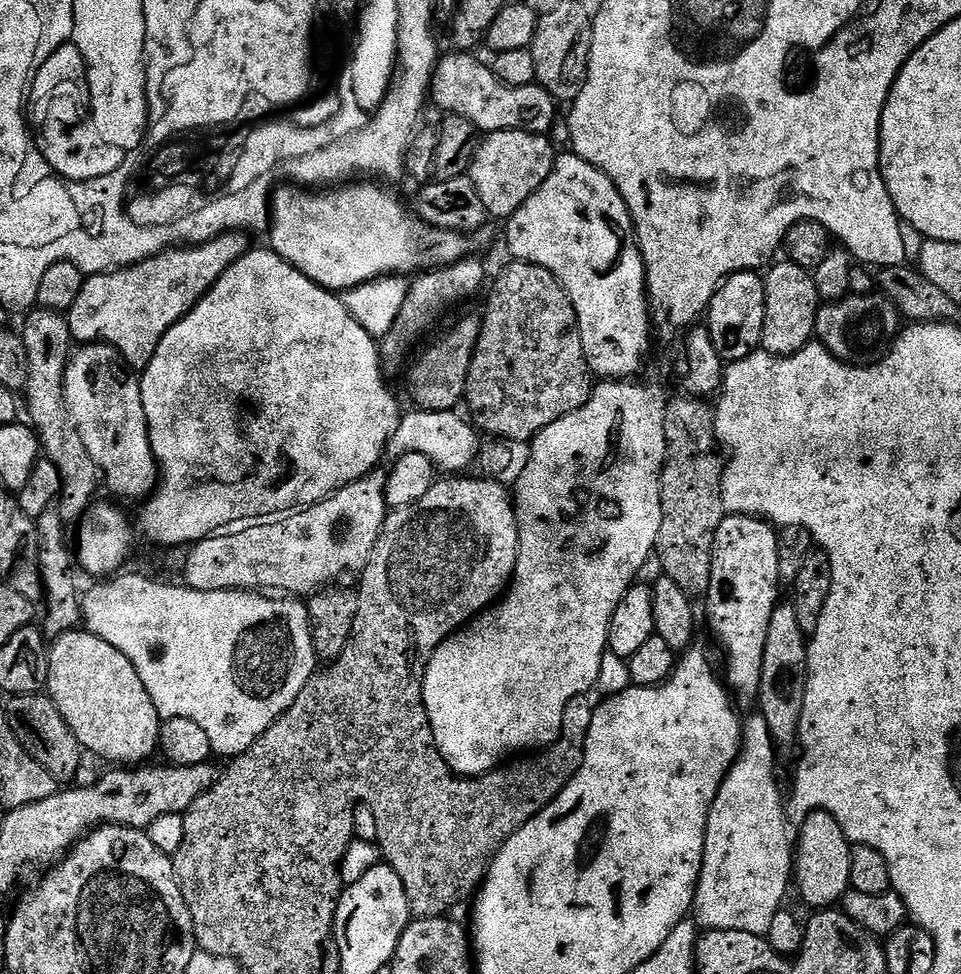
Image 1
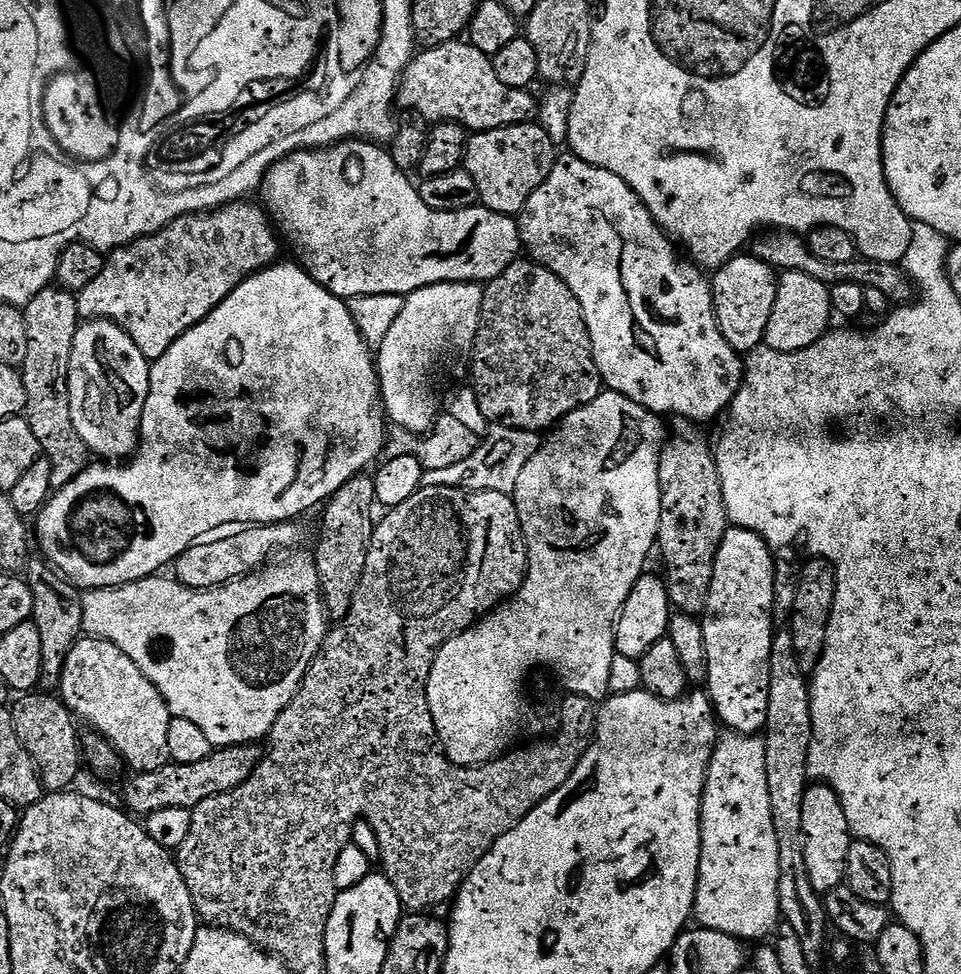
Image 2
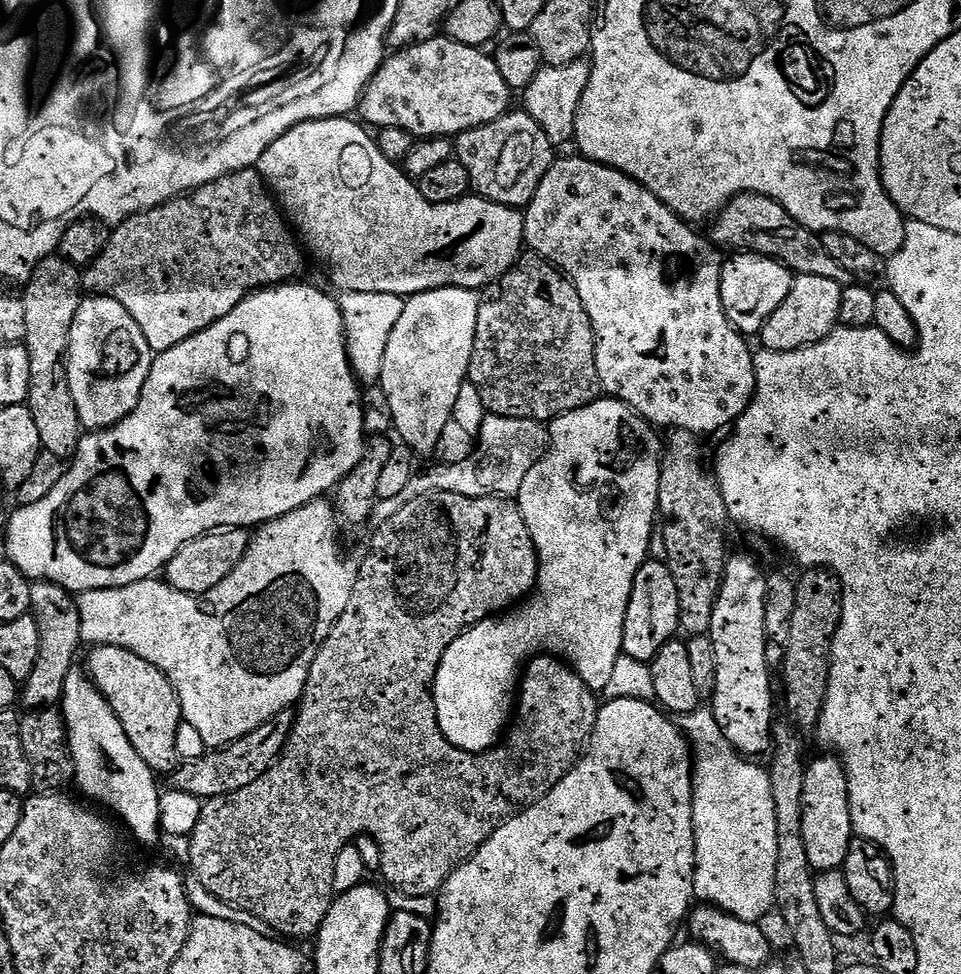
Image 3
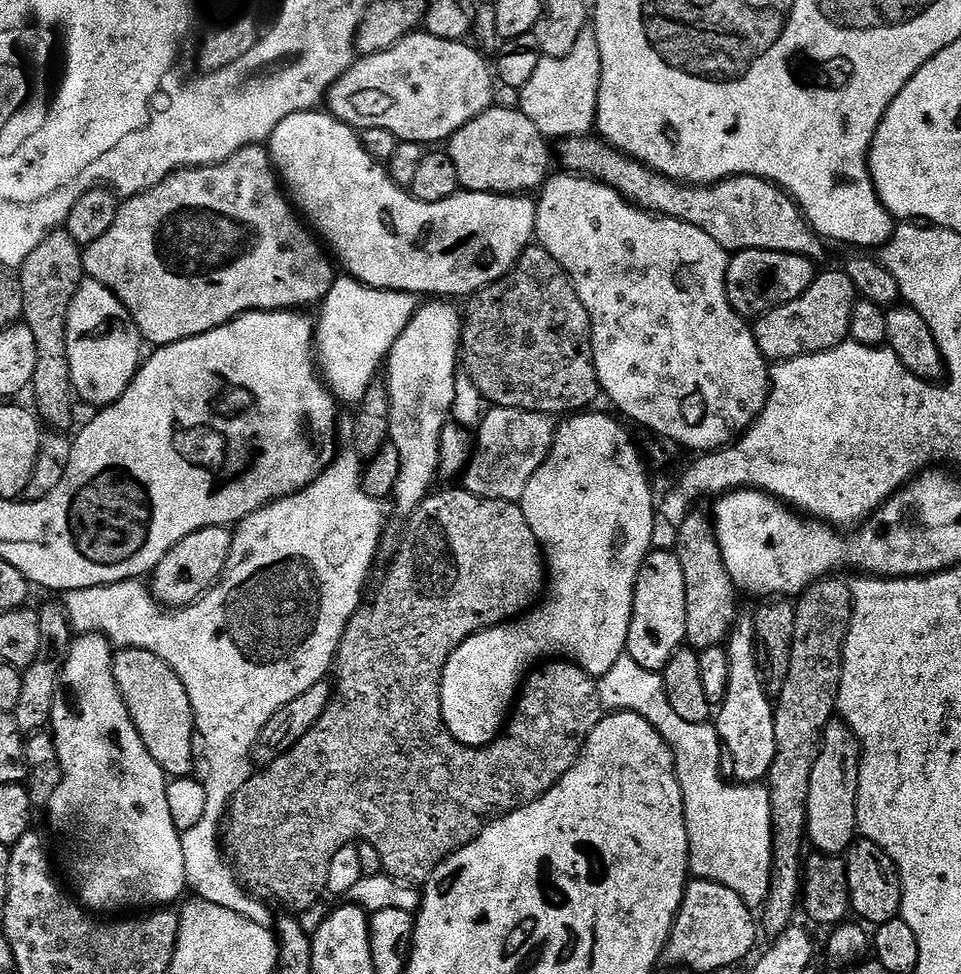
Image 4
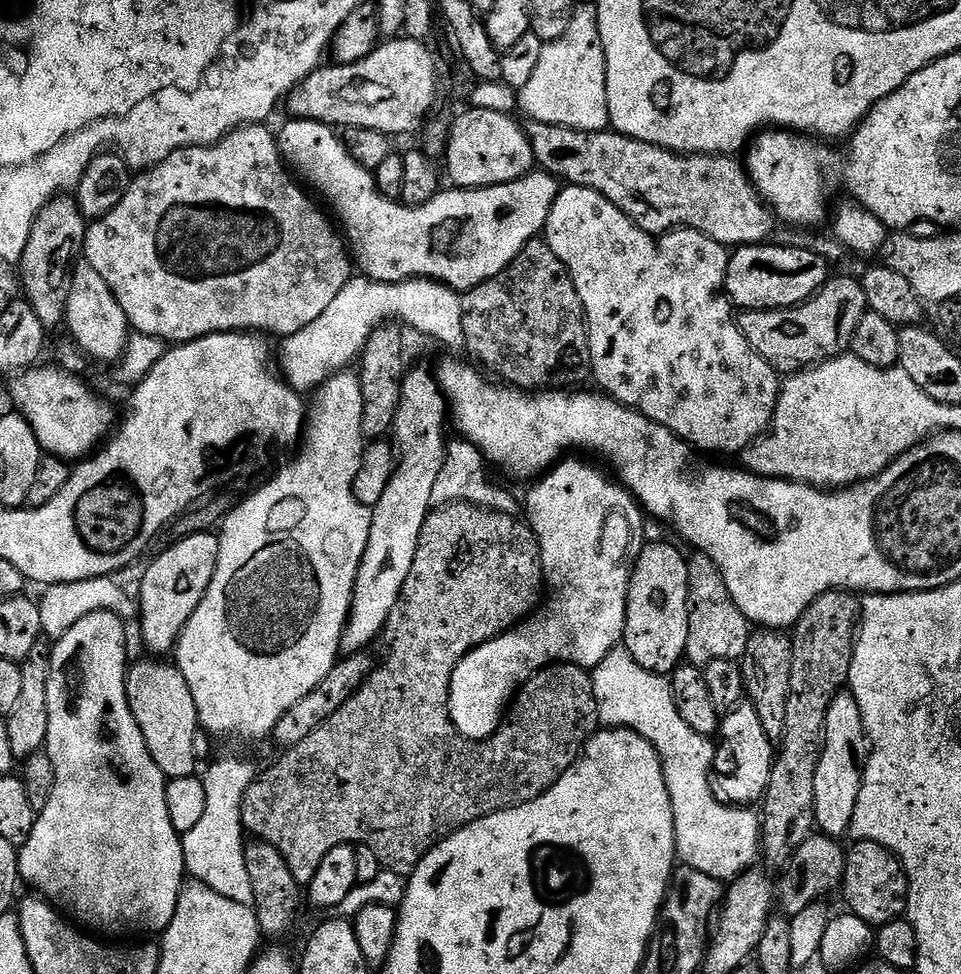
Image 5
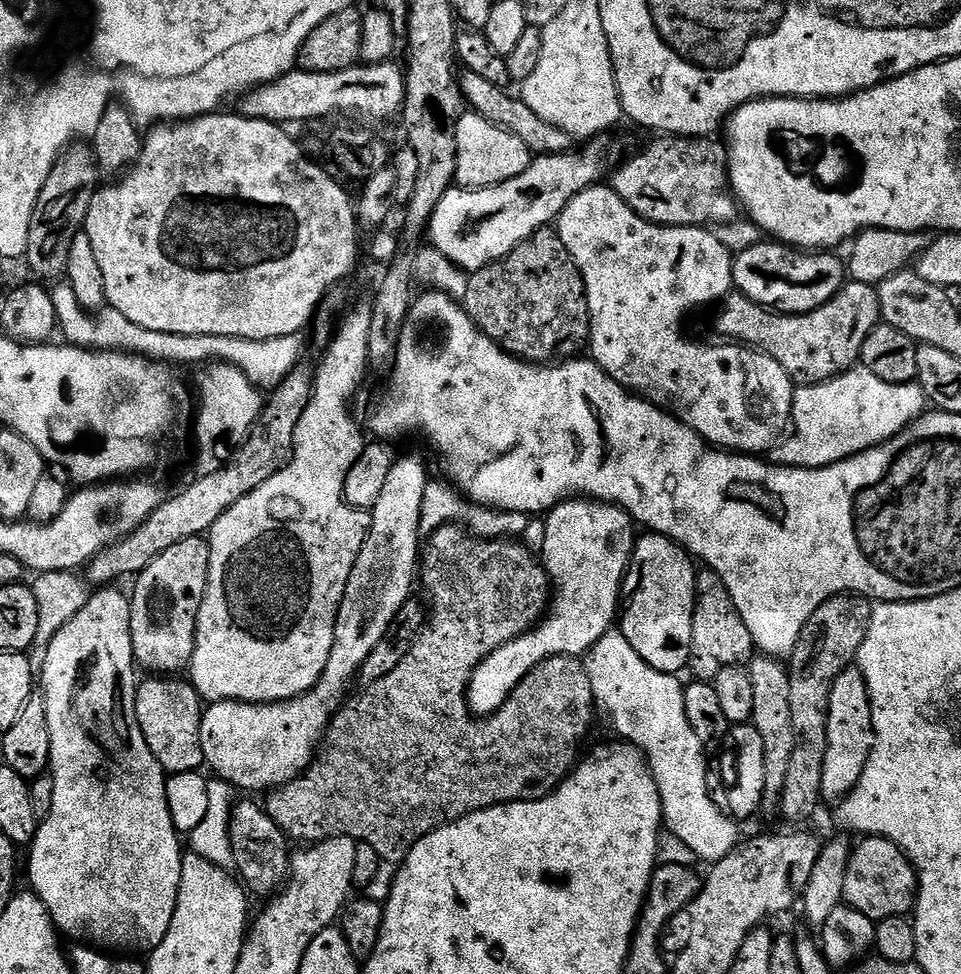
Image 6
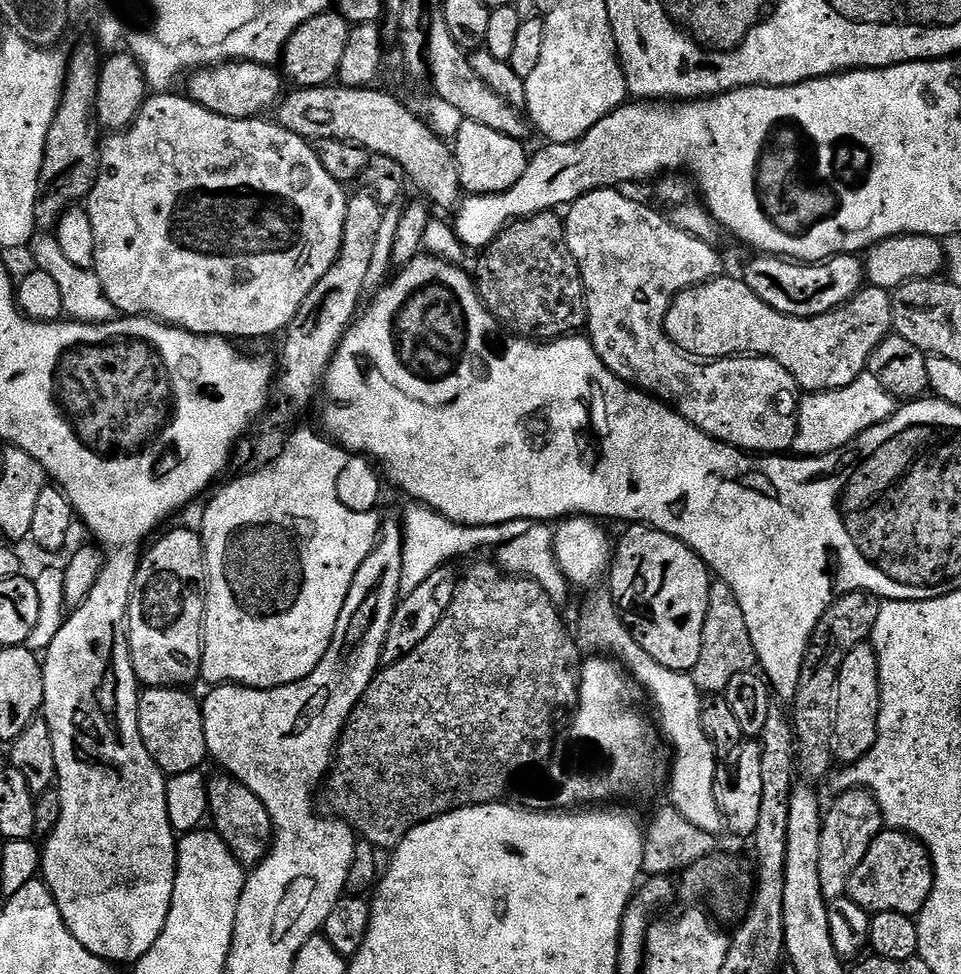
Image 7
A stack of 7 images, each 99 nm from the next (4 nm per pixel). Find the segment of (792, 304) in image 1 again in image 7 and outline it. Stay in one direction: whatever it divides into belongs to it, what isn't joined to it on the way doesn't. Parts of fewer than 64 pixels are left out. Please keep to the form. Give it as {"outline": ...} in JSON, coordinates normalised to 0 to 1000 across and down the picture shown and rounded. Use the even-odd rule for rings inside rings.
{"outline":[[[750,281],[744,287],[736,287],[734,292],[724,292],[721,296],[710,298],[699,308],[699,312],[695,315],[695,321],[691,328],[691,338],[695,346],[703,352],[703,356],[717,367],[723,368],[729,372],[740,372],[742,370],[757,370],[764,366],[795,366],[799,370],[810,372],[810,376],[814,376],[814,380],[818,380],[822,384],[822,388],[826,388],[829,399],[836,400],[838,403],[846,402],[867,402],[873,398],[884,396],[884,392],[889,392],[893,387],[900,385],[905,368],[909,363],[909,359],[914,359],[914,355],[929,340],[928,335],[928,300],[923,296],[908,296],[900,294],[892,300],[889,306],[884,306],[876,315],[868,317],[867,320],[861,320],[854,324],[819,324],[810,318],[805,318],[805,314],[797,314],[797,310],[793,310],[793,306],[789,306],[789,302],[785,302],[785,298],[780,298],[780,294],[776,294],[773,285],[766,287],[757,281]]]}

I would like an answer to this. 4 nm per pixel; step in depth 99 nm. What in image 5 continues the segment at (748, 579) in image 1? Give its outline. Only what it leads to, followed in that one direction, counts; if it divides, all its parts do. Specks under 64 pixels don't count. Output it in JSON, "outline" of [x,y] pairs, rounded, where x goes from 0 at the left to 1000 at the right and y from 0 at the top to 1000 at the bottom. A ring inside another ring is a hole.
{"outline":[[[779,721],[769,723],[763,731],[757,732],[749,740],[747,753],[747,767],[745,770],[745,783],[743,785],[744,796],[741,797],[741,814],[745,821],[752,825],[763,828],[783,828],[794,822],[795,813],[799,810],[801,795],[803,794],[803,782],[805,779],[805,761],[793,749],[792,738],[789,732]]]}

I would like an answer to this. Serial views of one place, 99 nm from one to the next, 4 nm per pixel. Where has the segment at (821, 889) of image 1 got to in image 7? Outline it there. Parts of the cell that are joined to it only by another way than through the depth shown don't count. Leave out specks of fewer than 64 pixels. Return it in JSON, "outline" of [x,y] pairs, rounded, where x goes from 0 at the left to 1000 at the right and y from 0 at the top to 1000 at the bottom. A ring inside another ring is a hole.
{"outline":[[[900,659],[889,663],[884,671],[876,680],[870,697],[870,729],[868,737],[868,754],[866,755],[866,770],[875,785],[892,784],[909,766],[914,758],[914,733],[916,732],[916,693],[914,692],[914,676],[906,660]]]}

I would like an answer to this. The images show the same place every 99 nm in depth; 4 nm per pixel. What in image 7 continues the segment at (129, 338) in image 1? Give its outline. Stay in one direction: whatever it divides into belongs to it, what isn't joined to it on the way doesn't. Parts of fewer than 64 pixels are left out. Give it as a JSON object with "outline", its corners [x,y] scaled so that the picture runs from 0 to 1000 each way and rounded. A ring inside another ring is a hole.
{"outline":[[[181,97],[155,98],[154,102],[150,104],[148,113],[142,118],[142,124],[134,131],[129,132],[128,136],[119,136],[107,141],[104,150],[104,176],[100,179],[96,197],[89,206],[89,213],[94,220],[94,232],[98,232],[98,278],[100,286],[106,290],[106,298],[110,302],[110,306],[114,306],[114,310],[121,315],[122,321],[130,324],[157,324],[159,329],[169,329],[173,333],[178,333],[181,337],[188,337],[207,345],[231,345],[240,347],[246,351],[262,349],[265,345],[283,345],[286,341],[288,343],[294,342],[299,338],[300,332],[306,326],[306,322],[310,322],[310,314],[314,314],[314,310],[318,310],[318,302],[323,302],[323,298],[327,298],[327,294],[331,294],[331,290],[335,290],[339,277],[343,277],[343,273],[348,273],[348,269],[352,265],[356,253],[356,238],[360,236],[360,211],[362,210],[363,198],[360,196],[359,190],[353,189],[348,183],[343,183],[343,179],[336,172],[335,166],[331,166],[328,151],[316,141],[298,133],[293,128],[279,121],[263,121],[261,123],[231,121],[231,117],[223,117],[219,113],[214,113],[208,107],[203,107],[200,103],[197,103],[195,98],[179,98]]]}

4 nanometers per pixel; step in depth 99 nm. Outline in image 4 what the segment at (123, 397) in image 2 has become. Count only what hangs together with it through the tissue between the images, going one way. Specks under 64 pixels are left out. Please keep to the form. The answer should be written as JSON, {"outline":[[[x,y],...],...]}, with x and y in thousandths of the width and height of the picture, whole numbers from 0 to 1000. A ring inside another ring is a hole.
{"outline":[[[88,286],[81,294],[71,319],[69,335],[71,375],[80,408],[92,415],[111,417],[133,399],[148,373],[148,346],[139,326],[106,290]]]}

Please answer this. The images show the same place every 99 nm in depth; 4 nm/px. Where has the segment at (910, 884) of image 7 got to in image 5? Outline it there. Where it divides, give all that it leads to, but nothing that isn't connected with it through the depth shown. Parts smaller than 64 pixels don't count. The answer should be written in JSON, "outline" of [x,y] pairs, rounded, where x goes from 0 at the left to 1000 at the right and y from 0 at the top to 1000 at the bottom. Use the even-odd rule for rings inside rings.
{"outline":[[[892,862],[886,869],[888,871],[881,872],[878,881],[876,909],[878,924],[882,927],[881,935],[908,951],[938,944],[945,935],[947,905],[937,888],[937,882],[908,862]]]}

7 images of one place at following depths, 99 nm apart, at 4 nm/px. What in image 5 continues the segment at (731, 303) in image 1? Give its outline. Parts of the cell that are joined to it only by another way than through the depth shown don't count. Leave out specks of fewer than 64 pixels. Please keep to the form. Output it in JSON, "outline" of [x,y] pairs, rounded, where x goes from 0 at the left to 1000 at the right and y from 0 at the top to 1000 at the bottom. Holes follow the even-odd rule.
{"outline":[[[803,249],[775,251],[759,262],[753,298],[767,317],[827,316],[830,312],[838,312],[864,286],[862,271],[851,260],[844,259],[841,255],[815,255],[812,251]]]}

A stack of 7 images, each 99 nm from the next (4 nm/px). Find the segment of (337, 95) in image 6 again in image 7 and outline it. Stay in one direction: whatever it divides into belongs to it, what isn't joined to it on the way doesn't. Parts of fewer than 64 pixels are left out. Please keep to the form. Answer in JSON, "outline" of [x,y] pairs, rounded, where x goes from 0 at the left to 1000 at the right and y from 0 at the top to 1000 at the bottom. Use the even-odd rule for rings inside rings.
{"outline":[[[239,62],[236,65],[205,70],[195,82],[194,98],[197,103],[223,117],[231,117],[231,121],[245,123],[274,120],[278,111],[283,113],[290,108],[298,94],[297,79],[284,67],[256,62]]]}

